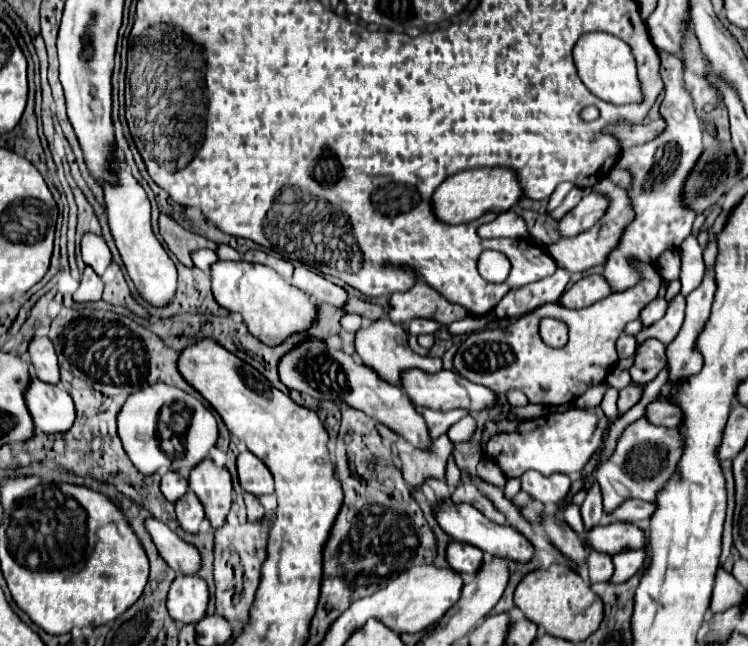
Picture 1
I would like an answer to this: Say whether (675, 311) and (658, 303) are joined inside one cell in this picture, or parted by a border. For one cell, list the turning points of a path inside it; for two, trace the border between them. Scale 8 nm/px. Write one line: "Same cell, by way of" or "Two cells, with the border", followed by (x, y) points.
Two cells, with the border (643, 327), (651, 326), (654, 322), (660, 320), (660, 318), (663, 318), (664, 314), (666, 314), (668, 302)

